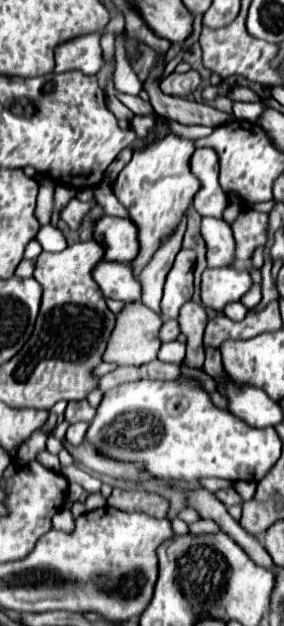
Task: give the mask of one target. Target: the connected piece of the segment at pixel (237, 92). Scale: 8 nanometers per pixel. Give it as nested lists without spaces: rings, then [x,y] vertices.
[[[234,87],[229,93],[228,97],[233,101],[242,102],[259,102],[262,101],[261,97],[246,87]]]

